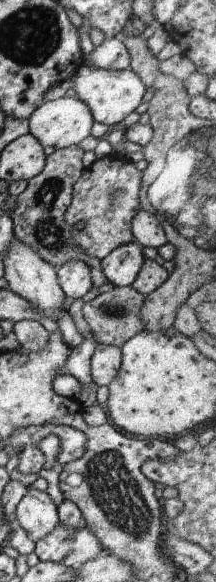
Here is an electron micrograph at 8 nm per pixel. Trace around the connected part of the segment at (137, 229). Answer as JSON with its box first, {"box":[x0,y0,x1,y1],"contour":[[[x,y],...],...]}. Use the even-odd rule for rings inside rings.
{"box":[131,209,168,248],"contour":[[[140,209],[134,215],[131,220],[131,231],[133,240],[140,243],[142,247],[160,248],[168,241],[159,217],[146,210]]]}

